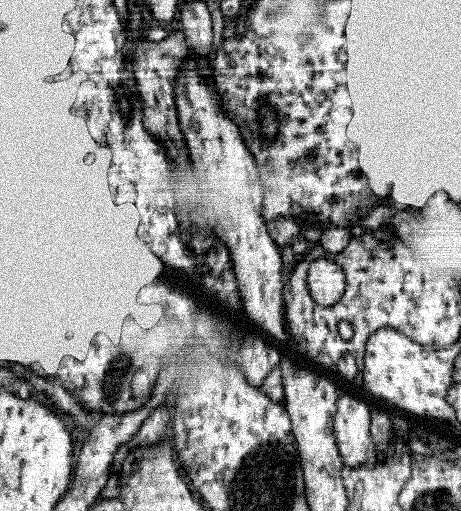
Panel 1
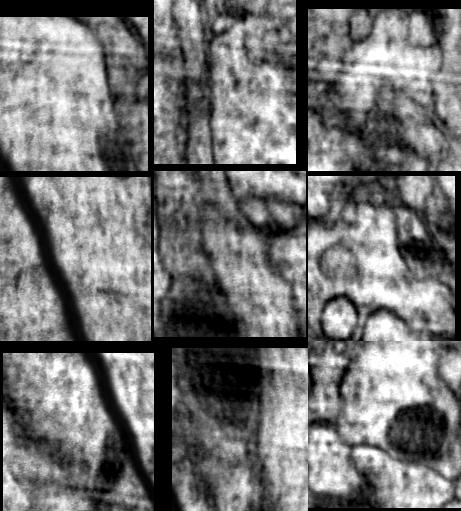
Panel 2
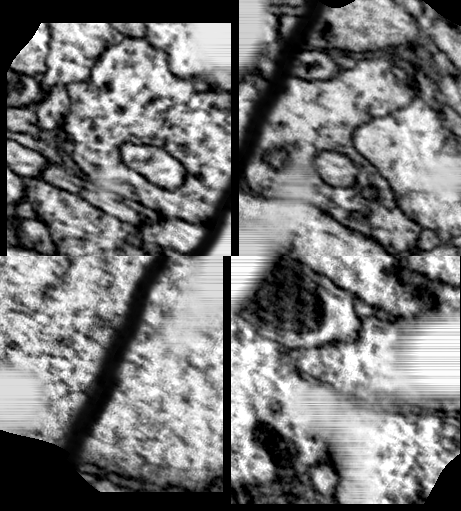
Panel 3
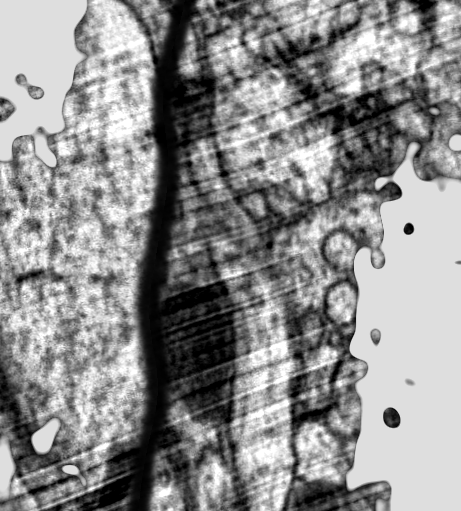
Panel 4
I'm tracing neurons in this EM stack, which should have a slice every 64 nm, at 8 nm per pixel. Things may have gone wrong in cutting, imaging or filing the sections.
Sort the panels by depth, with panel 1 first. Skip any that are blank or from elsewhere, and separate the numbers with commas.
1, 3, 2, 4

